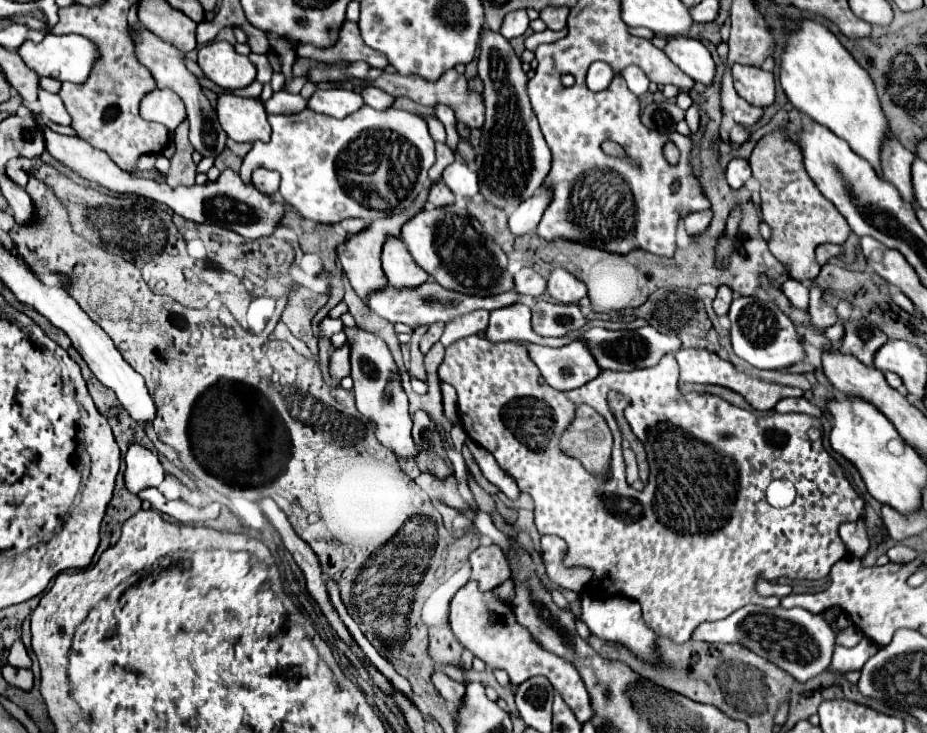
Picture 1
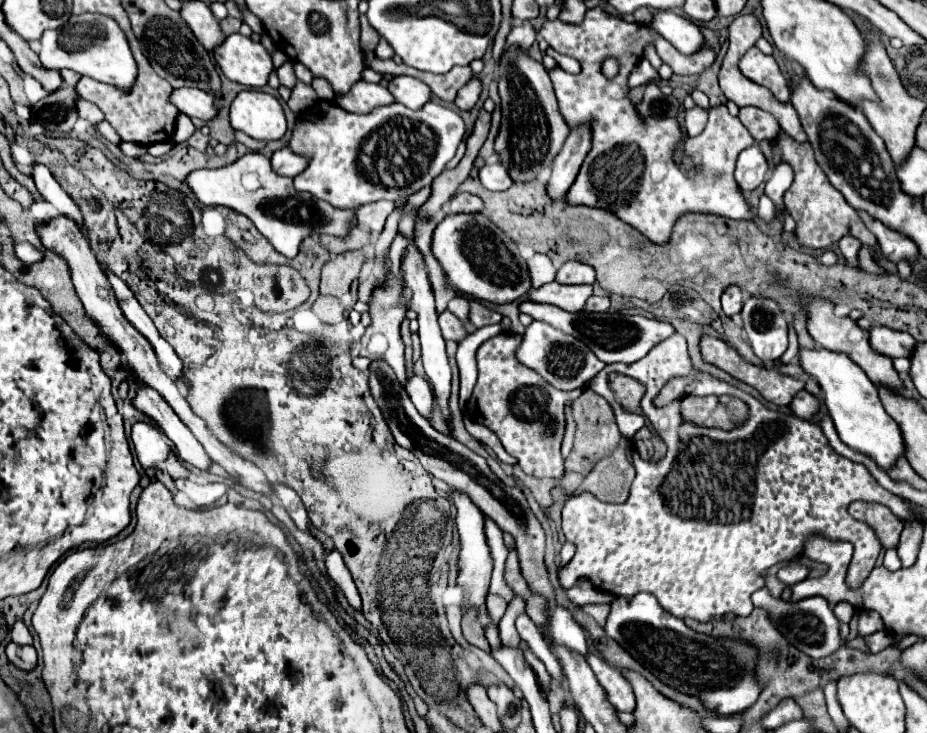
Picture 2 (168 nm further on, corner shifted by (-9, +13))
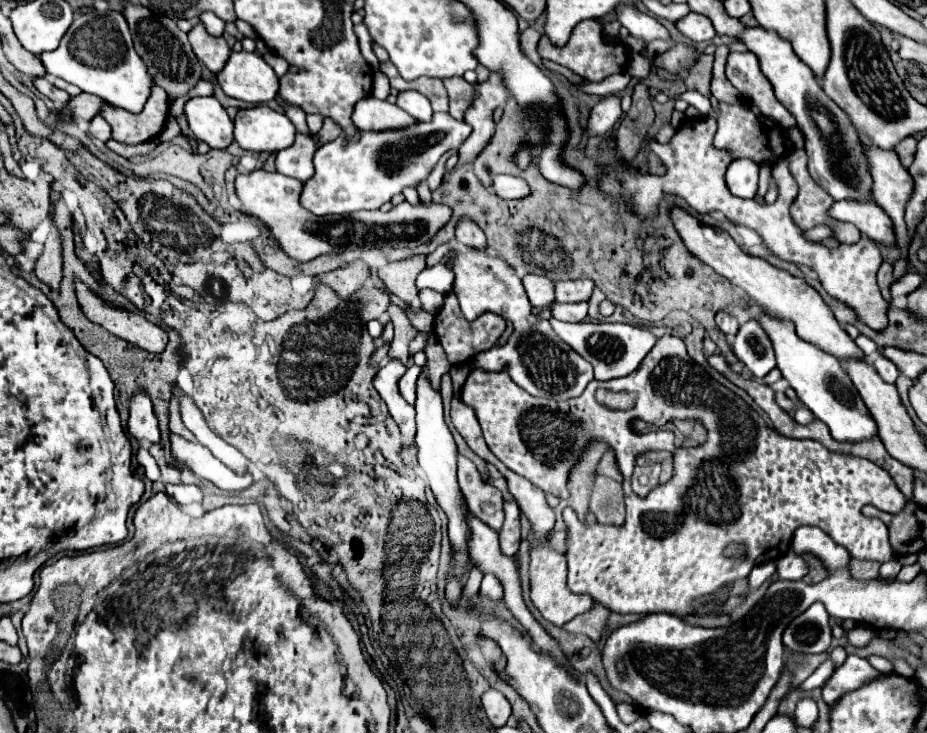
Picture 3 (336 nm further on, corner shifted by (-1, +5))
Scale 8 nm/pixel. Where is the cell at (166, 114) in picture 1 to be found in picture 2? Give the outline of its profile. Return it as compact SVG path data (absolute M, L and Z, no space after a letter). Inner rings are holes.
M180 88L172 92L172 102L180 112L184 112L190 118L200 118L208 122L218 116L214 92L206 92L200 88Z

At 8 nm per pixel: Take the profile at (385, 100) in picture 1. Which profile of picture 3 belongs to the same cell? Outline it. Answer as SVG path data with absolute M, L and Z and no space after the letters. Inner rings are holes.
M410 90L408 92L400 92L398 98L396 98L396 106L406 110L410 116L414 116L420 122L432 118L430 100L424 98L424 94L420 94L420 92L410 92Z

